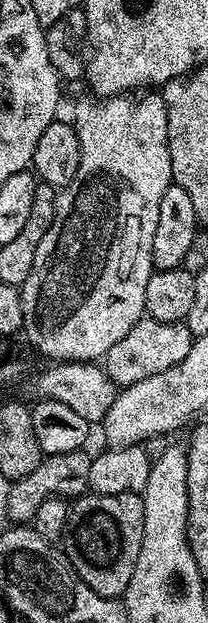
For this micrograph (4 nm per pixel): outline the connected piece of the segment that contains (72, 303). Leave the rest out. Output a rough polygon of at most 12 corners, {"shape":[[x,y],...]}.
{"shape":[[160,93],[73,110],[79,172],[23,338],[91,362],[145,312],[174,185]]}

